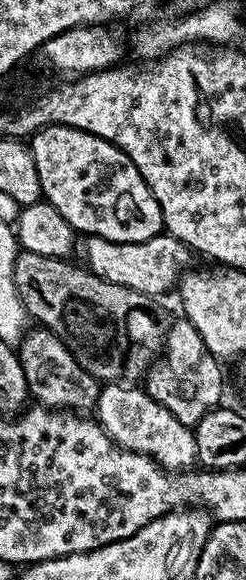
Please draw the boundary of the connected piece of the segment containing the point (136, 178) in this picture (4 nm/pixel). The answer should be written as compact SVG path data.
M43 127L32 136L28 143L36 161L36 173L40 173L42 198L51 203L68 221L75 232L96 239L107 239L111 245L120 243L148 243L163 234L162 207L148 189L144 177L132 165L132 161L116 145L96 137L87 131L71 127Z

